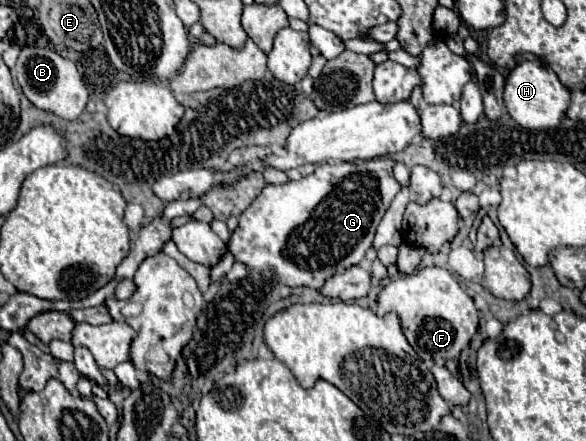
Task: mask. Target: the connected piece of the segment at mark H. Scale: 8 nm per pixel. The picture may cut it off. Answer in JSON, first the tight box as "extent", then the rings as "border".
{"extent":[504,62,570,130],"border":[[[522,62],[510,72],[506,80],[504,106],[508,108],[512,120],[518,122],[522,128],[528,130],[556,128],[570,106],[570,92],[562,86],[558,76],[550,72],[550,68],[542,66],[540,62]]]}

